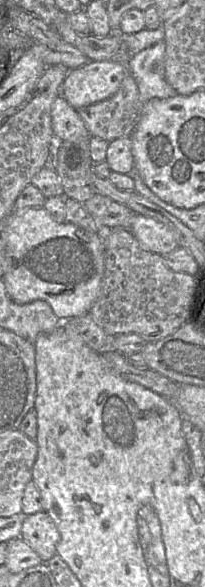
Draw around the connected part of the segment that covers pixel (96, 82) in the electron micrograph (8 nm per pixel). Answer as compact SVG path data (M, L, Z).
M90 60L69 71L61 95L78 110L113 96L126 75L127 67L123 62Z

